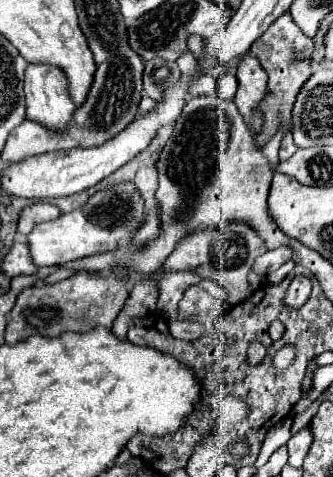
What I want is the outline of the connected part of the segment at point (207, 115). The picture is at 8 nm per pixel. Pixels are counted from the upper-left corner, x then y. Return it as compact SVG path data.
M216 95L192 97L186 103L186 109L182 109L182 117L178 117L176 125L192 125L192 131L184 129L184 127L174 127L172 137L164 145L164 149L160 153L160 159L156 163L158 179L160 179L156 199L160 203L162 237L158 237L158 241L152 241L150 245L146 245L146 249L130 249L130 245L124 245L122 249L118 249L118 253L102 253L102 255L78 259L74 263L66 263L66 265L60 265L60 267L64 267L64 269L82 269L82 271L104 271L104 269L112 269L112 267L118 267L118 265L128 265L136 271L152 273L152 271L156 271L164 265L166 257L174 251L174 245L178 243L180 237L184 237L186 231L192 233L196 229L220 227L220 219L222 221L242 219L242 221L254 225L254 229L258 229L258 235L266 241L268 249L274 249L274 247L282 245L282 231L268 217L268 203L266 203L270 181L272 181L272 169L268 165L268 159L262 153L256 151L254 141L250 137L250 131L246 129L246 123L242 121L242 115L238 113L234 101L222 101Z

